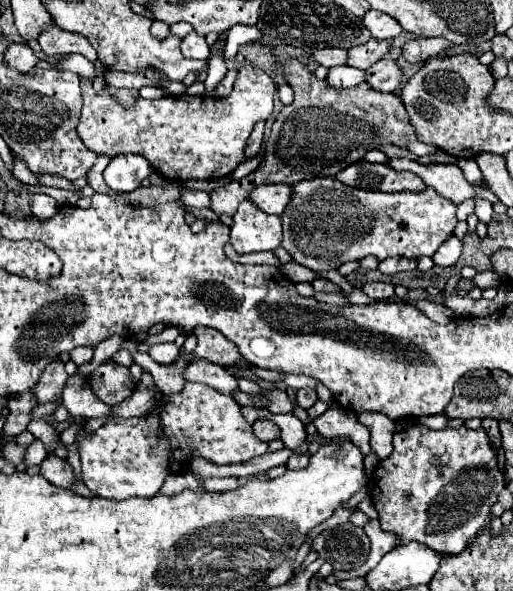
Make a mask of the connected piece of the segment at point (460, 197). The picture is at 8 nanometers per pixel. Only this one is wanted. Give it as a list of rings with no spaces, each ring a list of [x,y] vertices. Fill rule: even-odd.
[[[390,159],[388,165],[394,169],[406,169],[416,173],[426,181],[426,185],[434,187],[442,197],[450,199],[456,205],[460,205],[464,199],[478,195],[474,187],[466,181],[458,165],[420,165],[418,161],[410,159]]]

